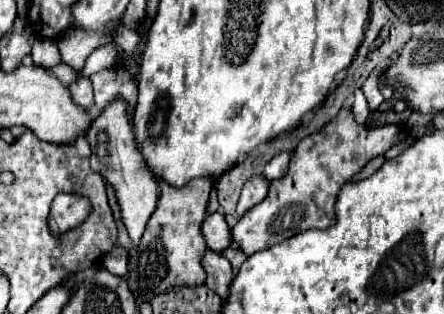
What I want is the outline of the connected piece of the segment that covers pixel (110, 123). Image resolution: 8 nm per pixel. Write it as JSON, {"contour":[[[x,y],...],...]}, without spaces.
{"contour":[[[122,97],[110,101],[106,109],[90,123],[86,139],[90,141],[92,149],[92,169],[96,173],[102,173],[102,177],[116,189],[118,203],[122,209],[122,221],[128,229],[130,239],[134,241],[134,245],[138,245],[150,215],[156,211],[160,187],[158,181],[148,173],[142,157],[138,157],[138,149],[134,149],[132,125],[126,113],[126,101]]]}

